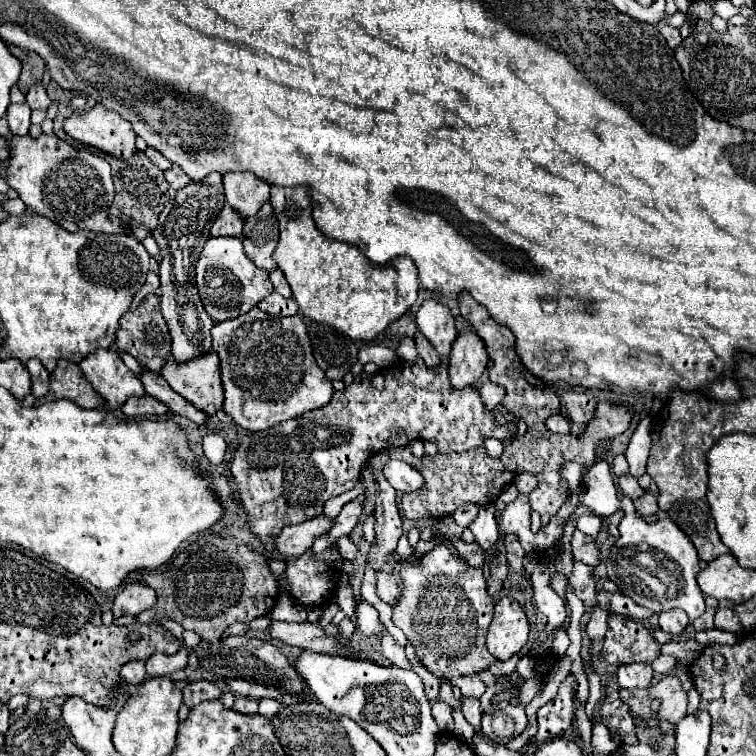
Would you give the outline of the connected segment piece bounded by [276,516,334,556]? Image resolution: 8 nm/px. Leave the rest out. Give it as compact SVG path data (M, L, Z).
M318 516L314 520L306 520L302 524L286 526L276 538L276 550L286 556L300 556L308 552L316 538L330 532L334 520L328 516Z

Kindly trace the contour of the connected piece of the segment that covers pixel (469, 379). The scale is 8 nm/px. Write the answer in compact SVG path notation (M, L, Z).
M464 332L458 334L448 360L448 372L450 382L454 388L464 388L474 384L488 362L488 352L484 346L484 340L476 336L476 332Z

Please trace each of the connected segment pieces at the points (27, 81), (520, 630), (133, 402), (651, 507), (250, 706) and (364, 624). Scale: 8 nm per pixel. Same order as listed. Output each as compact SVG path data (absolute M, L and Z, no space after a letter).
M8 44L10 52L22 62L22 74L18 78L18 88L26 94L28 88L36 82L42 80L42 68L44 68L44 60L36 54L36 52L26 52L14 44Z
M502 596L494 606L494 618L488 628L486 648L498 660L508 660L528 642L530 624L514 598Z
M144 394L140 398L130 398L122 406L122 412L130 418L134 418L134 416L152 416L152 414L154 416L168 416L170 414L170 410L160 400L148 396L148 394Z
M644 492L642 498L634 500L634 506L640 514L656 514L658 512L658 502L656 502L656 496L652 496L650 492Z
M238 696L232 710L240 712L240 714L256 714L258 710L258 700L246 700L244 696Z
M364 600L356 606L356 628L366 636L376 636L384 630L384 624L378 620L376 608Z

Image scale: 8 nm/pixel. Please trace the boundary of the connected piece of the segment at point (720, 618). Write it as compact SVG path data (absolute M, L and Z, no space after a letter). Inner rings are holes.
M718 608L714 624L716 624L716 628L720 628L724 632L732 632L732 634L740 634L744 630L742 622L738 620L738 616L732 608Z

